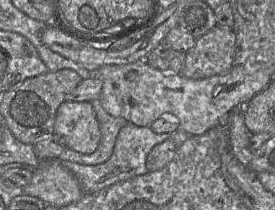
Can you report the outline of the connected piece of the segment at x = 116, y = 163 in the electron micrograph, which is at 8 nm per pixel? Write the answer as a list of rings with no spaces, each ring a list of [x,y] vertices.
[[[132,123],[125,125],[118,133],[111,157],[104,163],[85,165],[71,161],[61,161],[79,181],[84,194],[94,193],[118,182],[129,180],[148,172],[146,168],[147,155],[153,147],[170,139],[172,133],[155,133],[149,126],[137,126]]]

